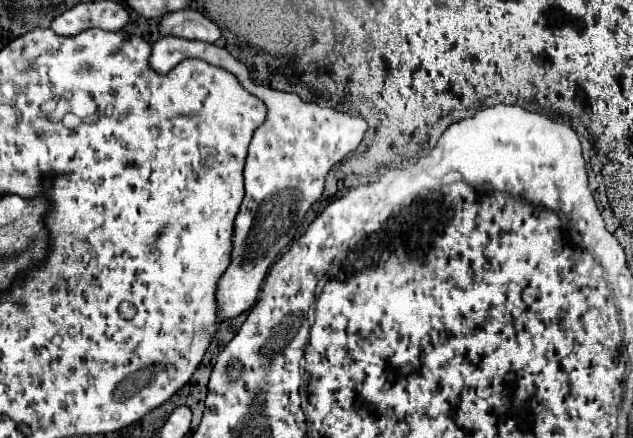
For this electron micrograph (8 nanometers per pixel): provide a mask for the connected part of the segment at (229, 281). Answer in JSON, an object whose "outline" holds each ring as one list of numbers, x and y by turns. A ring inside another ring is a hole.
{"outline":[[162,36,152,46,150,64,156,72,168,72,184,58,202,58,234,72,242,86,268,106,266,122,254,132,248,148,248,160,244,168,246,196,236,218,232,266,228,266,226,274,218,282,218,318,224,320,246,312,256,302,258,290,270,266,276,262,282,248,294,238,300,220,322,196,326,174,334,164,360,146,368,130,368,122,358,112,340,112,316,102,304,102,298,94,256,84,250,78,246,64,216,44]]}

